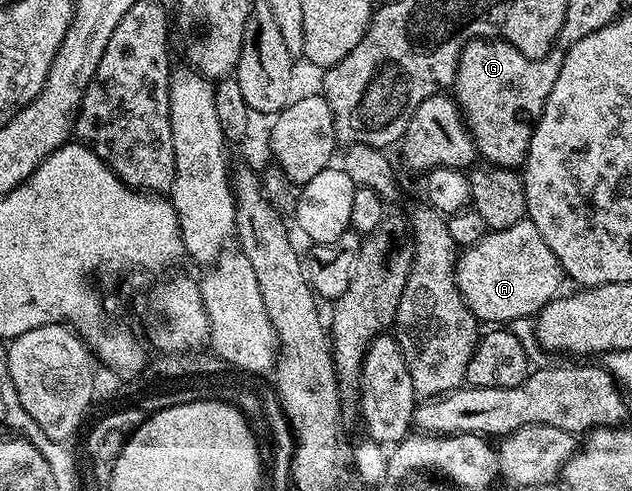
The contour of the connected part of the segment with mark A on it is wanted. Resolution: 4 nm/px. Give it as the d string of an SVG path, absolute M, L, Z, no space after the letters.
M523 219L503 229L487 231L475 245L467 245L461 250L454 278L458 280L458 290L462 292L464 303L474 312L479 322L517 323L533 318L549 301L559 296L558 289L564 282L564 274L552 247L544 243L544 235L536 231L536 223Z

